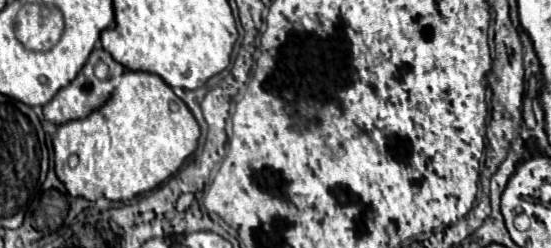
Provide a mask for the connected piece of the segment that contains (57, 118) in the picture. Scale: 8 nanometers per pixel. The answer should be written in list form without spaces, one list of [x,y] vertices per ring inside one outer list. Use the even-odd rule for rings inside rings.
[[[95,48],[95,50],[91,52],[87,64],[83,66],[83,70],[75,76],[75,80],[69,82],[65,88],[61,88],[61,90],[55,94],[55,98],[43,106],[43,116],[45,116],[45,120],[47,120],[47,122],[53,122],[55,126],[61,126],[61,124],[71,122],[71,120],[87,118],[91,112],[99,110],[99,108],[107,102],[107,98],[111,96],[111,90],[115,88],[115,82],[121,80],[123,72],[125,72],[125,68],[123,68],[119,62],[115,62],[103,48]],[[97,60],[103,60],[103,62],[109,66],[109,76],[107,76],[105,80],[99,80],[99,78],[93,74],[93,66],[95,66]]]

